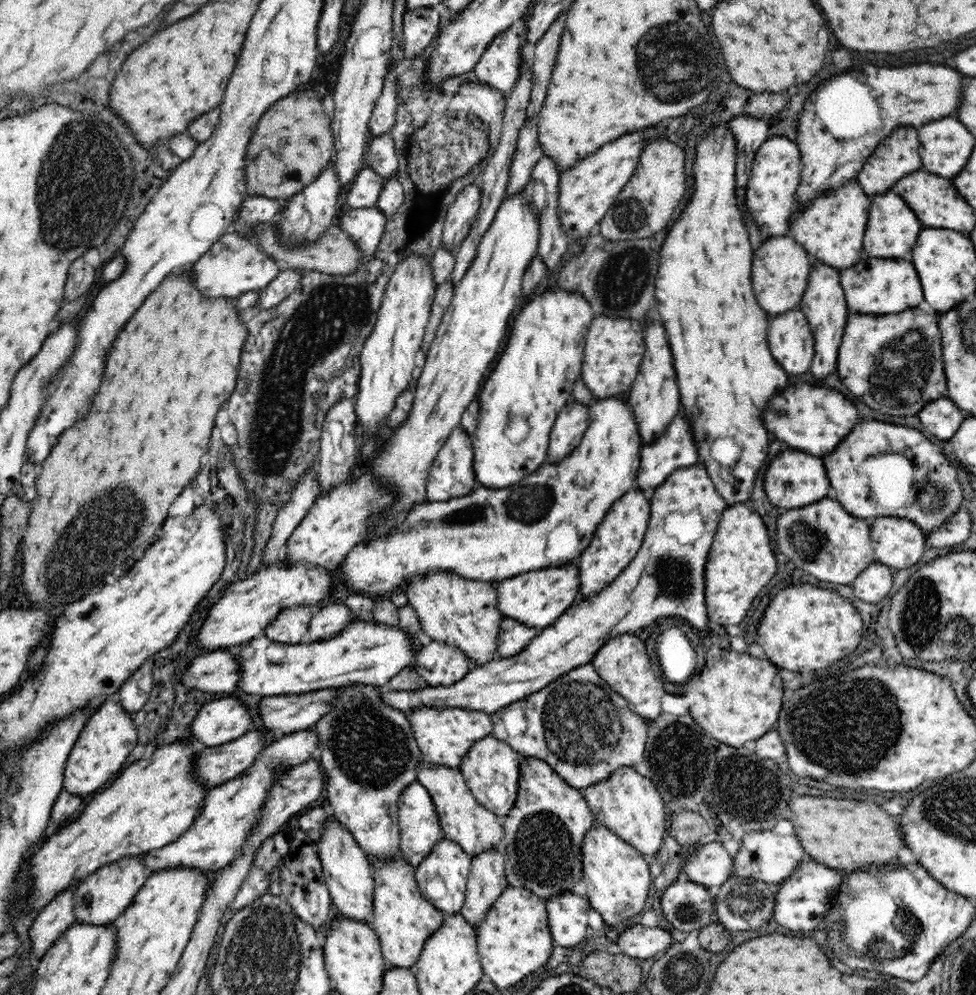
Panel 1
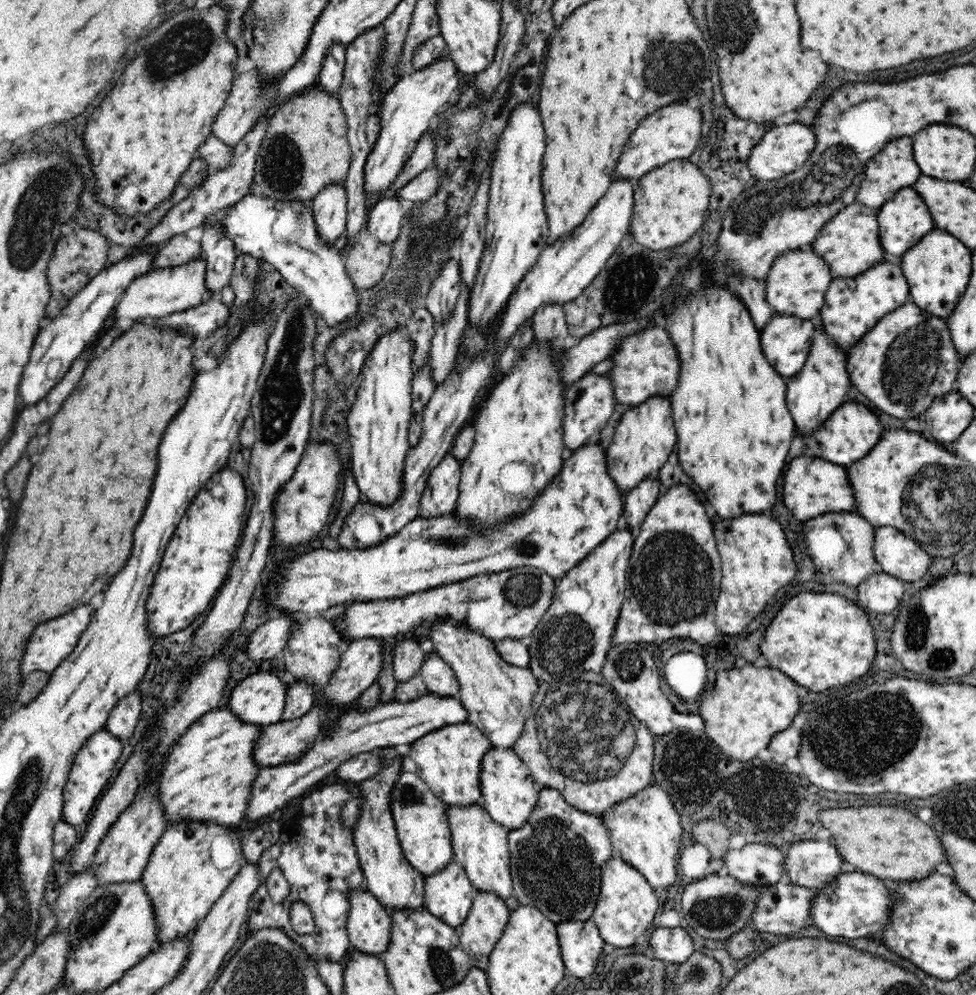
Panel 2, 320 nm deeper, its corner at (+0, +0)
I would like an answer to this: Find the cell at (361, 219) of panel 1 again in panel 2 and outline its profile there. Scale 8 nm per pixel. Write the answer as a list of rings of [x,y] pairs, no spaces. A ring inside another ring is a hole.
[[[397,198],[378,199],[370,205],[366,227],[380,242],[391,245],[400,234],[404,216]]]

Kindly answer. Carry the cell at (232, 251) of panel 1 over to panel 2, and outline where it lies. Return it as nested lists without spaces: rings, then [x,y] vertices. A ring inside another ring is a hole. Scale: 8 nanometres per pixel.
[[[204,256],[194,258],[192,262],[186,262],[182,266],[150,270],[144,276],[134,279],[127,286],[118,304],[111,312],[115,320],[130,318],[139,319],[165,318],[173,312],[188,310],[198,306],[200,303],[212,298],[206,288],[206,261]]]

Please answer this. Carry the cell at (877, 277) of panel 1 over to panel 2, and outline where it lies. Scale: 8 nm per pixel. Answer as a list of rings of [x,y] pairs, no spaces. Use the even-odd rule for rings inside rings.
[[[882,262],[854,278],[835,277],[826,292],[819,319],[829,339],[847,354],[881,318],[908,302],[908,292],[910,290],[902,268],[890,262]]]

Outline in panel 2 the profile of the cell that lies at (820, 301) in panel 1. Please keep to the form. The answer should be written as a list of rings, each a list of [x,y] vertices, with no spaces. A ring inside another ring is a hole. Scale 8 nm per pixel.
[[[816,319],[810,354],[798,374],[787,378],[786,404],[795,422],[799,436],[812,434],[830,414],[847,402],[851,382],[847,368],[847,354],[838,349],[823,329],[821,319]]]

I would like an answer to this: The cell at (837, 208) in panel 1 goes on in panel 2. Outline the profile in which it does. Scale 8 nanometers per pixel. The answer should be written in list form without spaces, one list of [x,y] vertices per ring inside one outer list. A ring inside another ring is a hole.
[[[853,201],[822,226],[818,238],[814,238],[811,246],[814,252],[826,261],[835,277],[854,278],[884,260],[876,216],[878,210],[860,206],[860,203]]]

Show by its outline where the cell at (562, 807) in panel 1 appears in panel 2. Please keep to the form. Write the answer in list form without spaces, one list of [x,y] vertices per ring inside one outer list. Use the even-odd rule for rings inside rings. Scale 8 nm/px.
[[[544,786],[526,823],[532,826],[530,836],[510,836],[513,896],[521,905],[537,908],[556,924],[566,920],[589,920],[601,891],[602,866],[615,856],[608,829],[601,821],[601,817],[576,810],[565,801],[558,790]]]

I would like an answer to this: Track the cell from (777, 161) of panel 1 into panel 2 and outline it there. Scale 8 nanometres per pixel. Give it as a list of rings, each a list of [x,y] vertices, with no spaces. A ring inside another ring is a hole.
[[[792,122],[791,124],[774,124],[760,142],[751,150],[748,168],[756,181],[773,181],[794,172],[806,161],[810,160],[812,151],[816,146],[816,134],[813,128],[808,128],[804,123]]]

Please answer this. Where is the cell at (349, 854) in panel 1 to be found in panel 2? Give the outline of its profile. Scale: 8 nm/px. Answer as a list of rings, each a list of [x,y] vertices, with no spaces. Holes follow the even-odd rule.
[[[364,888],[350,890],[347,933],[350,947],[377,956],[386,952],[390,942],[390,911]]]

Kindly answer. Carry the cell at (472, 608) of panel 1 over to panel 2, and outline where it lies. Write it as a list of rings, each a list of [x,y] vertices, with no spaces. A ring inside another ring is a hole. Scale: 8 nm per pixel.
[[[450,619],[432,623],[431,641],[434,650],[442,660],[446,661],[455,672],[459,683],[459,699],[462,706],[468,711],[467,722],[478,727],[491,742],[492,748],[510,748],[522,736],[526,716],[537,694],[539,681],[528,668],[520,668],[508,664],[496,650],[494,643],[479,632],[469,628],[466,623],[454,623]]]

